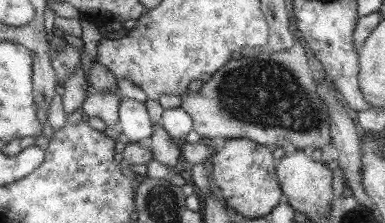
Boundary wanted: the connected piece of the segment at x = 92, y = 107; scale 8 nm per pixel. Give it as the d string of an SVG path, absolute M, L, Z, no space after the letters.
M90 91L81 104L83 118L100 118L105 128L111 128L113 134L120 134L120 125L117 119L117 108L121 101L117 92Z

